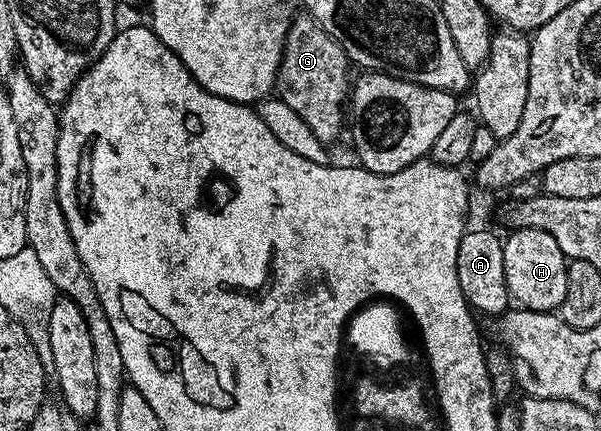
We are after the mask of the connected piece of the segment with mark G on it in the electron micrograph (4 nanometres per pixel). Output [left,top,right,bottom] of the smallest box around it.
[277,17,353,144]

